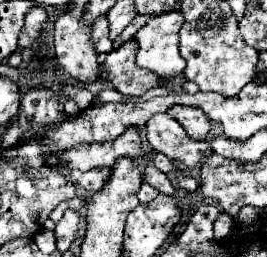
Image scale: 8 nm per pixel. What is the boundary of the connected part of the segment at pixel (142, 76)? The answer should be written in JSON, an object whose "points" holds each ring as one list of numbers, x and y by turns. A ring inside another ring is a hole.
{"points":[[132,39,122,47,110,51,108,59,100,65,102,73,108,75,108,81,114,85,114,89,124,95,142,95,148,89,162,85,162,81,154,73,134,63,136,49,138,45]]}

